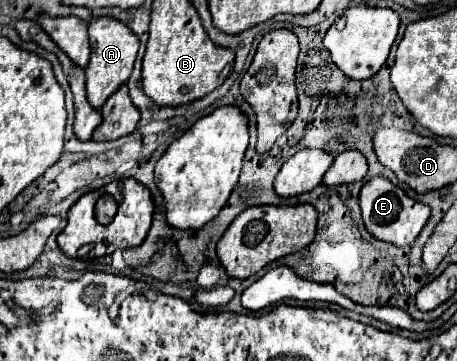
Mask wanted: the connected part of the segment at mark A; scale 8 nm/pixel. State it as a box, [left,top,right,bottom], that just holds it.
[85,17,139,109]

